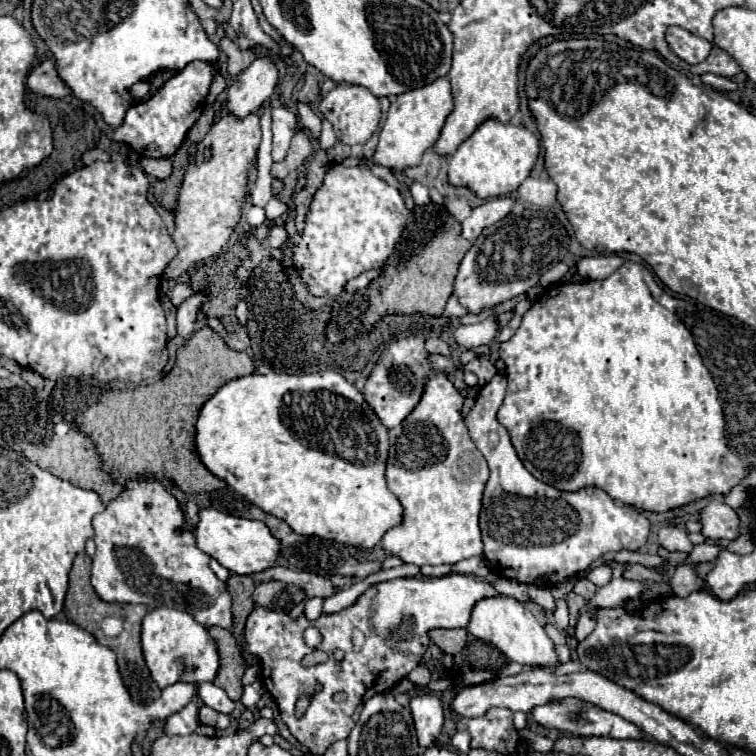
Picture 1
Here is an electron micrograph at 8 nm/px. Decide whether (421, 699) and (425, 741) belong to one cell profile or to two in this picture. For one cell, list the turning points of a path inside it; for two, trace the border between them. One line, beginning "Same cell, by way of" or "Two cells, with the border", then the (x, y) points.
Same cell, by way of (434, 721), (425, 736)

